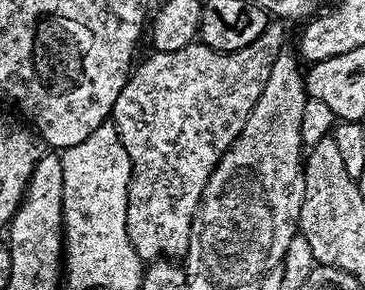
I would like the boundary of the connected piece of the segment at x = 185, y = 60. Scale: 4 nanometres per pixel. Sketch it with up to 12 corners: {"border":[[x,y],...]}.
{"border":[[283,21],[246,48],[197,40],[129,73],[110,122],[132,161],[145,263],[187,255]]}

